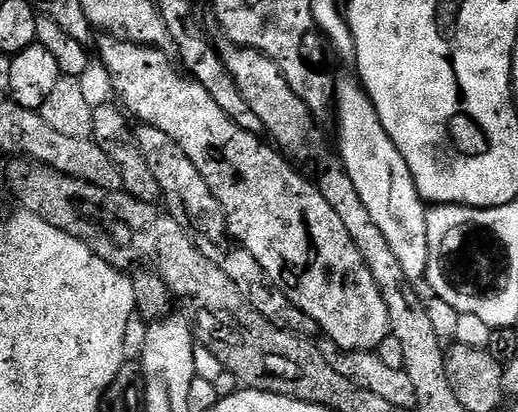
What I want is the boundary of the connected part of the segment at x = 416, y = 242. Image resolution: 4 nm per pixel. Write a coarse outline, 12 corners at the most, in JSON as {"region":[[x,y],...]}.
{"region":[[336,81],[341,168],[408,283],[428,207],[362,82]]}

